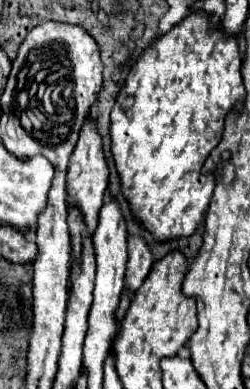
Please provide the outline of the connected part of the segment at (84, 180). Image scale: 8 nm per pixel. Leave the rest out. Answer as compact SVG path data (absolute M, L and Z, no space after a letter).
M89 116L89 120L85 120L85 128L81 128L81 136L79 142L73 150L69 168L67 168L67 196L69 202L75 204L83 214L85 214L85 222L89 226L89 232L95 230L97 226L97 216L99 216L99 208L103 206L103 198L105 198L105 188L109 184L109 166L103 154L103 138L97 130L95 118Z

